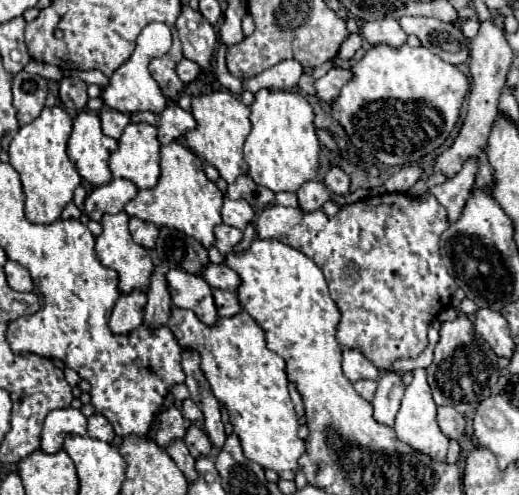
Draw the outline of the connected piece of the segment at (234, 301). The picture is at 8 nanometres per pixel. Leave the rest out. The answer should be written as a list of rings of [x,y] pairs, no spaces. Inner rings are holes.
[[[215,289],[213,291],[213,297],[215,297],[215,305],[217,305],[219,317],[231,317],[231,315],[237,315],[239,311],[243,311],[237,295],[231,293],[231,291]]]

